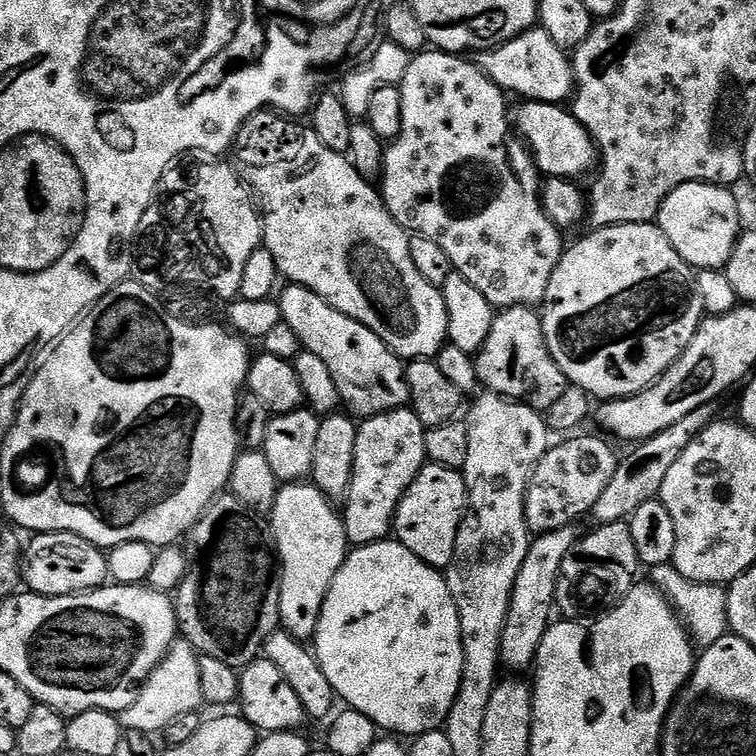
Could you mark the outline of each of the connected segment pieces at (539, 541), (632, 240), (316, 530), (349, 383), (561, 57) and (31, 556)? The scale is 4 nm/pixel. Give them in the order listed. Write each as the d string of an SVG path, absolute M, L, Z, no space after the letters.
M575 527L559 528L536 536L528 545L526 562L522 562L522 570L518 570L518 578L514 582L514 590L510 598L510 610L506 614L506 626L502 630L502 646L500 662L509 673L524 674L536 663L538 646L546 634L548 625L554 616L556 603L556 583L560 577L560 567L566 554L578 539Z
M655 223L615 224L609 228L596 228L589 236L582 237L573 248L571 245L560 257L558 266L550 278L550 286L546 286L546 298L542 305L546 346L554 362L558 362L569 385L582 389L583 392L588 393L589 397L601 396L599 399L607 402L621 400L624 396L637 396L638 393L646 391L650 385L655 384L660 375L684 353L686 346L690 346L694 334L700 328L701 320L705 319L706 313L702 306L702 298L696 289L696 277L697 273L678 254L678 250L670 246L666 234L662 234L662 230Z
M311 482L284 484L270 513L278 557L280 628L294 638L311 641L316 634L322 602L348 557L350 545L341 513Z
M289 283L287 287L278 296L283 323L288 324L294 334L298 334L303 351L318 354L318 358L326 362L326 367L334 378L334 386L338 386L343 407L349 413L367 418L383 412L393 412L395 408L405 407L409 403L405 361L391 352L386 342L374 334L374 330L334 310L330 302L306 290L301 284Z
M539 26L531 28L530 31L490 52L483 53L482 67L484 73L498 87L503 88L505 93L513 97L524 96L520 98L525 101L541 100L547 104L563 105L574 92L574 77L569 53L563 48L554 46L550 34L546 34Z
M41 532L31 537L32 545L22 556L22 580L27 591L37 596L78 596L109 583L105 549L69 532Z

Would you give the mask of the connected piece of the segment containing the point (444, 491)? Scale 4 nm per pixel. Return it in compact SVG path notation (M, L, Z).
M425 463L424 469L410 482L402 502L398 502L394 536L410 554L422 558L431 568L446 570L454 558L454 546L460 523L468 507L468 491L464 477L455 468Z

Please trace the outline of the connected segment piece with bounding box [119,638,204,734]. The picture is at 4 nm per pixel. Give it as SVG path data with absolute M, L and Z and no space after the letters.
M183 638L177 639L164 655L163 662L141 684L140 691L136 693L134 706L119 713L121 725L130 730L160 734L174 722L174 718L197 711L204 704L202 682L198 679L199 661L200 656L192 647L192 643Z

